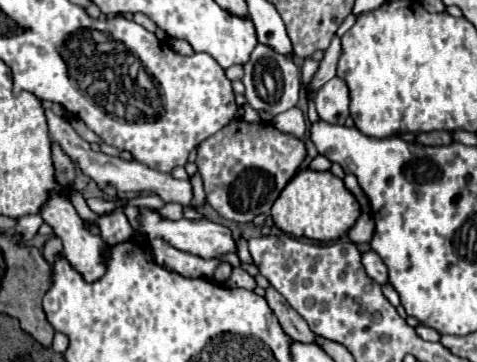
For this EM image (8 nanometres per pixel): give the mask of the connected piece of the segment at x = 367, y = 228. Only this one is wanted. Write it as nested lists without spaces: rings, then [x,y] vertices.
[[[363,212],[359,216],[359,220],[355,222],[355,226],[347,232],[347,236],[349,236],[351,242],[361,244],[361,242],[369,242],[373,232],[375,232],[375,222],[373,222],[373,218],[367,212]]]

